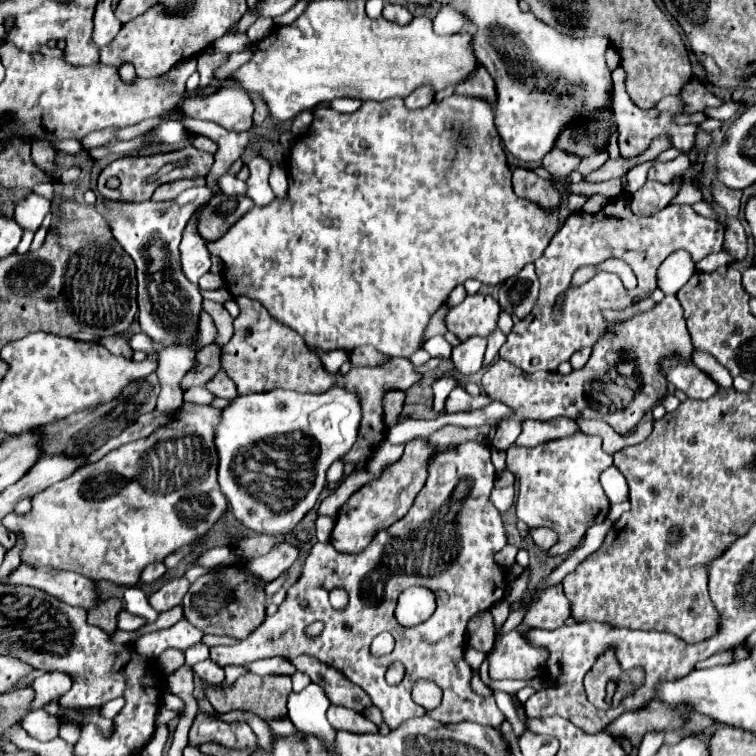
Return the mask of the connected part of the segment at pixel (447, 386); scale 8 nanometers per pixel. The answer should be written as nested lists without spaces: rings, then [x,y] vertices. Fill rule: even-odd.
[[[442,377],[442,379],[438,379],[436,383],[434,383],[434,400],[433,400],[433,408],[443,408],[446,401],[446,397],[448,397],[448,393],[454,389],[458,385],[458,379],[454,379],[454,377]]]

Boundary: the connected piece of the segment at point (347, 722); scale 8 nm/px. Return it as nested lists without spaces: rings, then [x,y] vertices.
[[[332,705],[328,709],[328,721],[334,729],[348,731],[348,733],[360,735],[360,733],[374,733],[376,731],[374,723],[366,715],[356,713],[356,711],[343,706]]]

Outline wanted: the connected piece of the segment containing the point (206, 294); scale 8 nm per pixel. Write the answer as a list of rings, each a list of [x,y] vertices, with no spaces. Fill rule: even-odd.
[[[224,288],[212,290],[212,291],[201,290],[201,295],[204,300],[210,299],[220,303],[224,303],[225,301],[233,298],[230,292]]]

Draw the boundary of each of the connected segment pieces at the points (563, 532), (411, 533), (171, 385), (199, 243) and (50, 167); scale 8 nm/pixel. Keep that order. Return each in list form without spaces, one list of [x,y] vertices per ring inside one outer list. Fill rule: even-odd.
[[[576,433],[572,437],[564,437],[564,439],[536,445],[532,449],[530,447],[516,447],[516,443],[514,443],[512,447],[508,447],[506,455],[508,455],[506,457],[508,469],[520,481],[520,495],[518,495],[518,503],[516,503],[518,519],[524,521],[528,527],[548,527],[548,529],[558,533],[558,543],[554,543],[548,549],[548,553],[546,553],[548,557],[562,555],[562,553],[568,553],[570,549],[576,549],[580,545],[582,537],[586,535],[586,529],[594,523],[602,523],[608,517],[610,501],[600,485],[600,473],[612,465],[612,457],[602,451],[600,437]]]
[[[466,441],[466,443],[458,445],[456,449],[446,449],[438,455],[434,455],[432,463],[428,463],[426,485],[422,487],[422,491],[416,497],[410,511],[400,521],[396,521],[392,527],[386,529],[388,541],[384,543],[382,551],[362,551],[360,555],[344,555],[344,553],[338,553],[330,543],[316,543],[310,549],[310,555],[304,563],[300,579],[288,589],[288,597],[280,605],[278,613],[272,617],[266,617],[264,623],[244,641],[236,643],[236,645],[210,647],[210,659],[214,663],[218,663],[220,667],[224,667],[224,665],[244,665],[254,659],[274,657],[274,655],[286,657],[286,659],[294,659],[298,655],[312,655],[312,657],[328,663],[330,667],[336,667],[352,683],[362,687],[370,695],[372,703],[382,711],[384,723],[390,729],[396,729],[404,721],[420,717],[424,713],[442,723],[474,721],[480,725],[500,727],[502,719],[504,719],[502,711],[496,707],[494,697],[480,697],[472,691],[472,687],[470,687],[472,671],[464,659],[464,649],[466,649],[464,631],[466,631],[468,619],[476,613],[488,611],[496,601],[500,601],[504,597],[504,589],[506,589],[504,571],[492,559],[494,553],[506,545],[506,531],[502,525],[502,517],[488,499],[490,491],[494,487],[494,477],[496,477],[496,469],[492,465],[492,451],[490,451],[490,445],[484,441]],[[414,541],[420,541],[424,549],[432,549],[432,555],[440,555],[438,567],[414,567]],[[330,583],[340,583],[338,587],[342,587],[348,593],[348,605],[344,609],[334,609],[330,605],[330,599],[328,599]],[[410,585],[432,587],[432,591],[436,593],[438,607],[436,607],[432,619],[428,619],[426,623],[416,625],[416,627],[402,627],[394,617],[394,607],[396,607],[398,595]],[[316,621],[320,621],[324,625],[324,629],[318,637],[308,637],[306,627]],[[382,631],[390,631],[394,635],[396,647],[390,655],[374,657],[370,653],[370,643]],[[396,661],[400,661],[406,667],[406,675],[398,685],[388,685],[384,675],[386,675],[386,669]],[[418,679],[430,679],[444,691],[444,697],[436,709],[426,711],[422,705],[414,703],[412,687]]]
[[[170,347],[166,351],[158,353],[158,369],[156,375],[160,379],[160,395],[158,395],[158,405],[156,409],[160,413],[172,413],[174,409],[178,409],[182,405],[182,397],[184,397],[184,389],[182,389],[182,379],[188,373],[188,369],[192,367],[192,357],[194,357],[194,349],[188,347]]]
[[[200,205],[194,213],[194,217],[188,221],[188,227],[184,229],[184,237],[180,243],[180,253],[182,253],[182,269],[184,275],[192,281],[198,283],[198,279],[210,271],[212,261],[210,261],[210,251],[206,249],[204,239],[200,239],[200,233],[196,231],[196,223],[200,217],[200,209],[204,205]]]
[[[37,139],[30,140],[32,161],[46,173],[54,173],[56,151],[50,147],[50,142]]]

